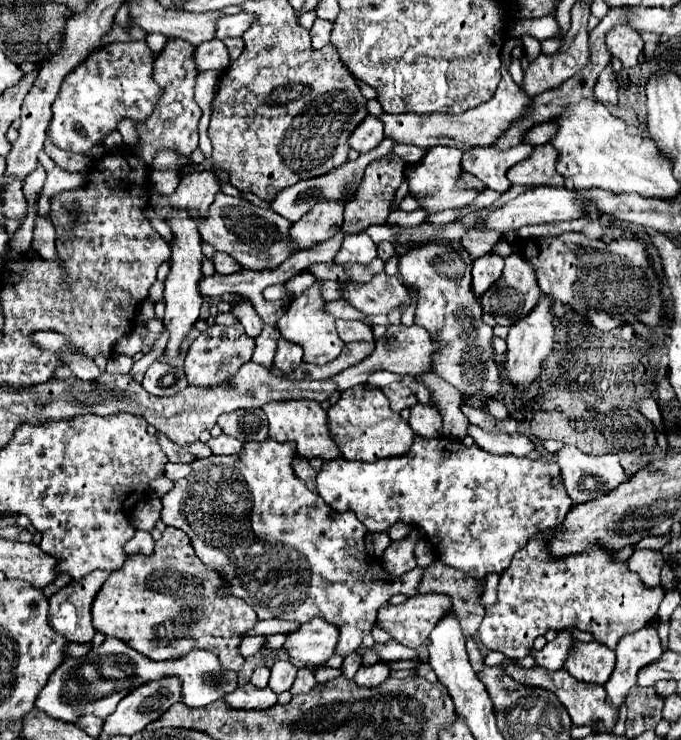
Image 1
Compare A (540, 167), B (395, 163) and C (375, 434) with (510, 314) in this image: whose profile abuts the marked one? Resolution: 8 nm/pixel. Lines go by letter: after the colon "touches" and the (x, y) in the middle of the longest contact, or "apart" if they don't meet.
A: apart
B: apart
C: apart

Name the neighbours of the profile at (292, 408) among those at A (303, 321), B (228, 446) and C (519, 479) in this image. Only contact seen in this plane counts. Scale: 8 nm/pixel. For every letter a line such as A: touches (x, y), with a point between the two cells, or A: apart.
A: apart
B: apart
C: touches (332, 459)

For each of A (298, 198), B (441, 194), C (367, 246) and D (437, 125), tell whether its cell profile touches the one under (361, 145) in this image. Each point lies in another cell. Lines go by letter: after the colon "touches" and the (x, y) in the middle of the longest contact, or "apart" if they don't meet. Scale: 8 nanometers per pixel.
A: touches (373, 147)
B: apart
C: apart
D: touches (382, 126)

